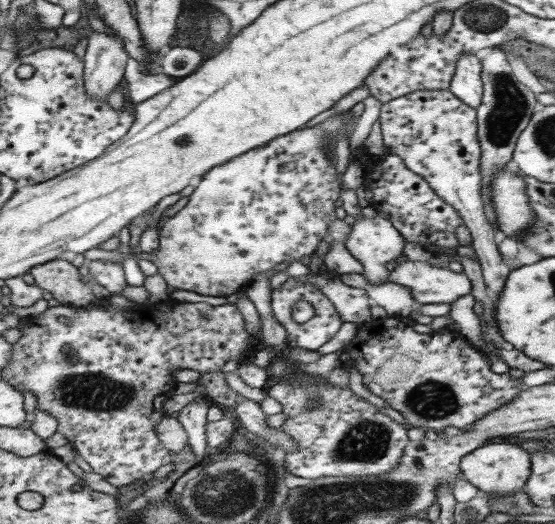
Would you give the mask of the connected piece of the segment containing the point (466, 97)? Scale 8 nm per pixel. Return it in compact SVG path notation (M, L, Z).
M470 53L458 57L455 71L447 89L452 96L473 109L479 105L482 95L480 61L475 55Z

